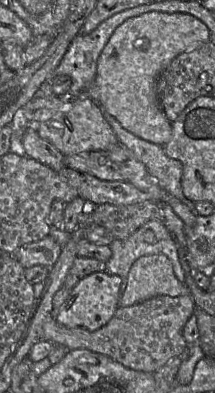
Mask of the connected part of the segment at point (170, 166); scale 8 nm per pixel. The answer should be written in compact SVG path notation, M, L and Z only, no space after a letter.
M104 110L103 113L105 119L107 120L113 132L115 133L119 143L124 147L128 148L131 152L133 152L135 157L145 165L149 175L155 182L158 183L158 185L161 188L163 188L166 191L167 196L176 197L182 203L186 204L189 208L195 211L196 203L188 200L183 193L182 189L183 164L179 160L168 157L162 146L137 137L136 135L124 129L112 115L105 112Z

